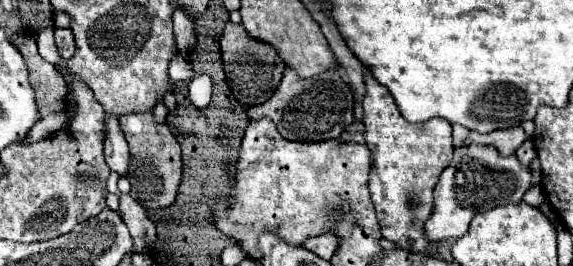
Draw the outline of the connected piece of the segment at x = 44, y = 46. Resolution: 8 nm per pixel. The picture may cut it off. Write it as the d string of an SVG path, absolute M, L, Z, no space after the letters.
M46 27L40 35L38 35L38 51L40 51L40 55L46 59L46 61L50 61L50 63L54 63L58 69L62 69L62 67L66 67L66 61L58 55L58 49L56 49L56 45L54 45L54 33L52 33L54 29L52 27Z

